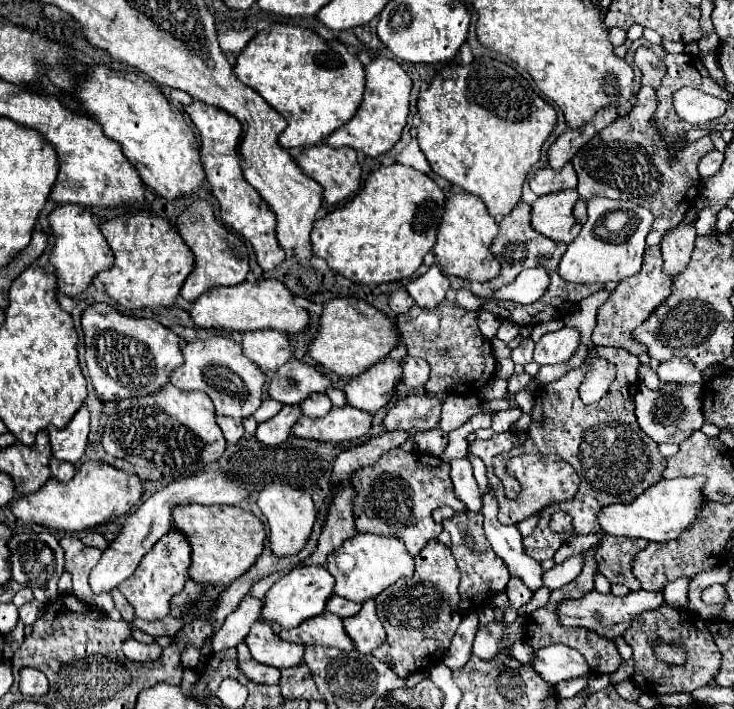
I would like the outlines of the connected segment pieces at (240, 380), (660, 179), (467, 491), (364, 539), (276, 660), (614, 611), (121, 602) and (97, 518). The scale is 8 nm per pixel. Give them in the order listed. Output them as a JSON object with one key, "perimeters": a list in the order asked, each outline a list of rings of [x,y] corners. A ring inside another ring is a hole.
{"perimeters":[[[[210,336],[206,340],[188,342],[182,348],[184,366],[172,372],[170,382],[180,390],[202,390],[206,392],[214,406],[216,414],[232,416],[232,418],[250,418],[258,406],[262,404],[262,392],[266,384],[264,372],[250,362],[244,354],[240,344],[226,336]]],[[[642,86],[638,92],[638,104],[632,108],[632,112],[622,118],[622,120],[614,120],[612,126],[608,126],[606,130],[602,130],[600,134],[596,134],[572,160],[572,166],[578,174],[578,194],[580,200],[574,206],[574,218],[576,222],[584,224],[586,222],[586,202],[592,196],[606,196],[610,194],[610,198],[614,200],[632,200],[638,206],[644,206],[648,210],[652,210],[654,214],[654,222],[652,222],[652,230],[672,230],[674,226],[678,226],[684,218],[684,214],[692,208],[694,198],[698,196],[698,188],[700,188],[700,174],[698,174],[698,162],[704,154],[708,154],[710,150],[714,150],[714,144],[710,140],[710,136],[704,136],[696,142],[688,142],[680,152],[678,152],[678,162],[672,162],[672,156],[668,154],[668,146],[666,142],[660,138],[658,130],[652,126],[652,114],[656,112],[656,94],[654,88],[650,86]]],[[[462,458],[462,460],[452,460],[450,462],[452,466],[452,482],[454,482],[454,490],[456,490],[456,496],[468,506],[468,510],[472,512],[480,512],[480,494],[478,494],[478,484],[474,480],[474,474],[472,474],[472,464],[468,462],[468,458]]],[[[356,534],[354,538],[346,540],[340,550],[328,556],[326,568],[336,578],[334,594],[346,600],[352,600],[352,602],[364,602],[364,600],[374,600],[382,590],[386,590],[400,578],[412,578],[414,558],[408,554],[400,538],[386,538],[386,536],[376,536],[376,534]]],[[[256,620],[252,624],[250,634],[246,636],[246,646],[252,654],[252,658],[260,664],[274,666],[274,668],[290,668],[302,662],[304,648],[298,644],[288,644],[280,640],[268,622]]],[[[592,590],[578,600],[568,598],[568,600],[560,602],[556,608],[556,614],[558,614],[558,622],[562,626],[586,628],[586,630],[592,630],[592,632],[608,638],[608,640],[616,640],[618,636],[622,636],[628,630],[632,618],[636,618],[636,614],[640,614],[644,610],[654,610],[660,606],[660,602],[662,602],[660,592],[638,590],[638,592],[630,592],[628,596],[612,596],[612,594],[600,594],[600,592]]],[[[112,590],[110,594],[114,596],[116,610],[122,614],[122,620],[126,620],[128,624],[132,624],[132,620],[134,620],[134,608],[128,604],[128,600],[122,596],[122,592],[120,592],[120,590]]],[[[86,460],[70,482],[62,484],[56,482],[56,478],[50,478],[38,492],[16,498],[10,504],[10,510],[16,518],[24,522],[42,524],[52,530],[82,532],[126,514],[138,502],[140,496],[142,496],[142,480],[136,474],[118,470],[106,462]]]]}

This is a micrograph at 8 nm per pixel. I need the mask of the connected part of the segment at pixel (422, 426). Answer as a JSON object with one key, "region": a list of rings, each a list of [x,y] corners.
{"region":[[[412,394],[402,398],[384,418],[386,430],[418,430],[426,432],[438,428],[440,422],[442,400],[438,396],[428,394]]]}

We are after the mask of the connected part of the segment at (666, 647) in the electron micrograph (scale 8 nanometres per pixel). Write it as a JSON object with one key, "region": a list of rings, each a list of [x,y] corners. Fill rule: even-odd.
{"region":[[[658,642],[654,646],[654,654],[656,654],[656,658],[660,658],[662,662],[670,665],[682,665],[686,660],[686,654],[682,649],[672,646],[672,644],[662,644],[662,642]]]}

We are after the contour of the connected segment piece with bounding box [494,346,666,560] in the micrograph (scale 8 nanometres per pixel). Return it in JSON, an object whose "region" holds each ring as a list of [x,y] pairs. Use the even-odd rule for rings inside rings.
{"region":[[[596,346],[596,352],[616,366],[616,380],[612,382],[610,392],[596,404],[590,404],[590,406],[582,404],[578,396],[578,386],[586,374],[586,368],[580,366],[570,370],[560,380],[550,382],[538,390],[540,394],[536,394],[536,404],[532,412],[534,422],[528,430],[528,440],[520,448],[494,458],[494,472],[500,480],[502,480],[504,462],[510,456],[516,456],[520,452],[556,454],[564,462],[568,462],[580,476],[580,490],[574,496],[574,500],[546,506],[540,514],[540,520],[534,532],[528,538],[524,538],[526,554],[530,554],[536,560],[552,558],[560,548],[560,544],[570,536],[590,534],[600,530],[596,522],[596,514],[604,506],[614,502],[632,502],[632,498],[648,490],[648,486],[660,482],[662,472],[666,468],[666,458],[658,452],[658,444],[652,442],[652,438],[648,438],[640,430],[634,414],[634,394],[638,392],[638,384],[640,384],[638,380],[640,360],[620,348]],[[582,458],[584,458],[584,466],[582,466]],[[556,510],[564,510],[566,514],[572,516],[572,526],[574,526],[572,534],[556,534],[548,528],[550,514]]]}

